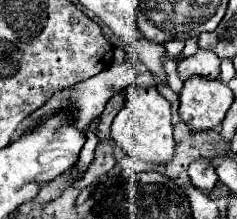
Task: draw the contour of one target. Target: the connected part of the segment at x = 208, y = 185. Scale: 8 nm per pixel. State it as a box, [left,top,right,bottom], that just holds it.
[188,157,218,191]

